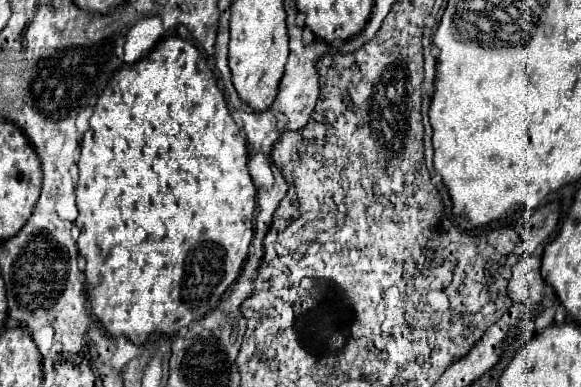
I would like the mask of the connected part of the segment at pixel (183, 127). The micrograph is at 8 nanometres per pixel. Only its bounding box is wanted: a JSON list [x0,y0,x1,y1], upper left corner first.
[74,34,256,344]

